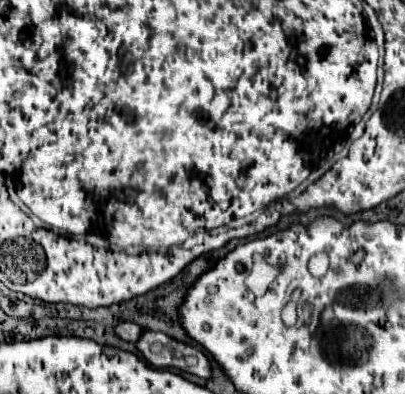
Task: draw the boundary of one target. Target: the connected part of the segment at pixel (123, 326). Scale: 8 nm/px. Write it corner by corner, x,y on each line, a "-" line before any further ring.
119,323
119,325
115,327
115,335
121,337
123,341
131,341
131,343
135,343
135,341
139,339
141,331
143,331
143,329
141,329
139,325
135,325
135,323

